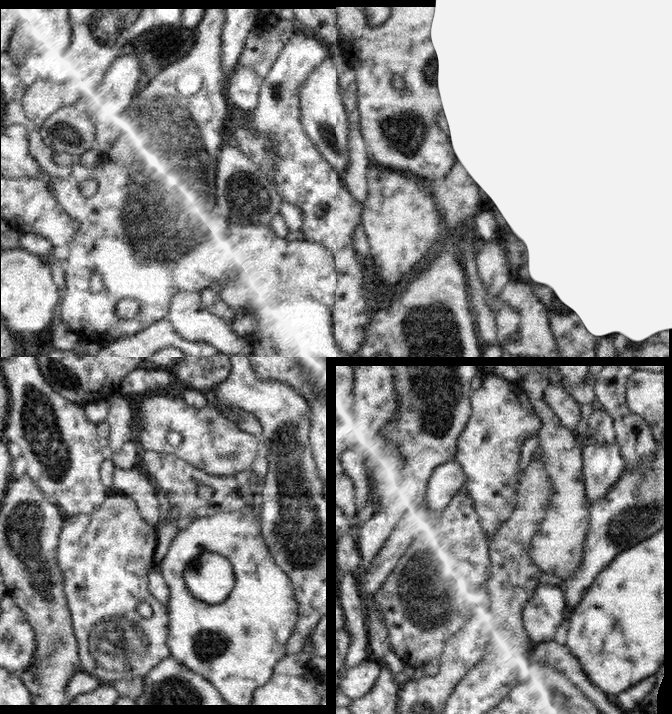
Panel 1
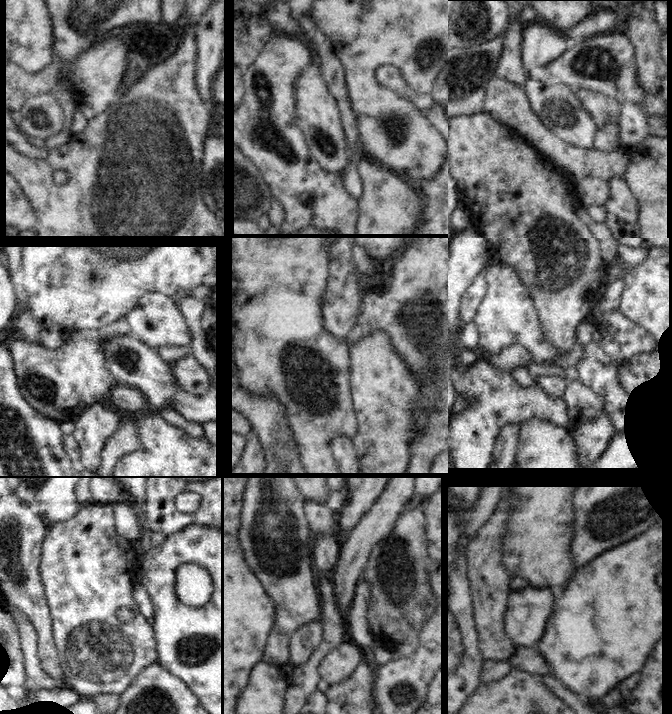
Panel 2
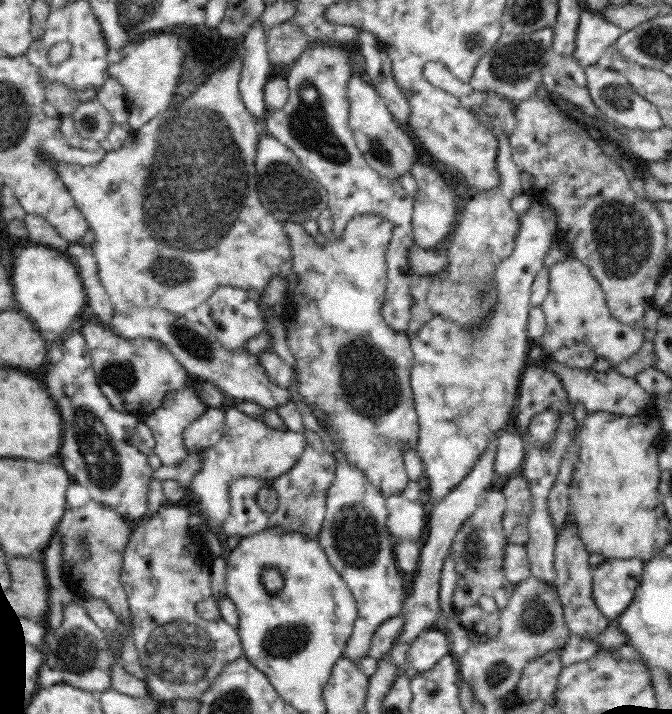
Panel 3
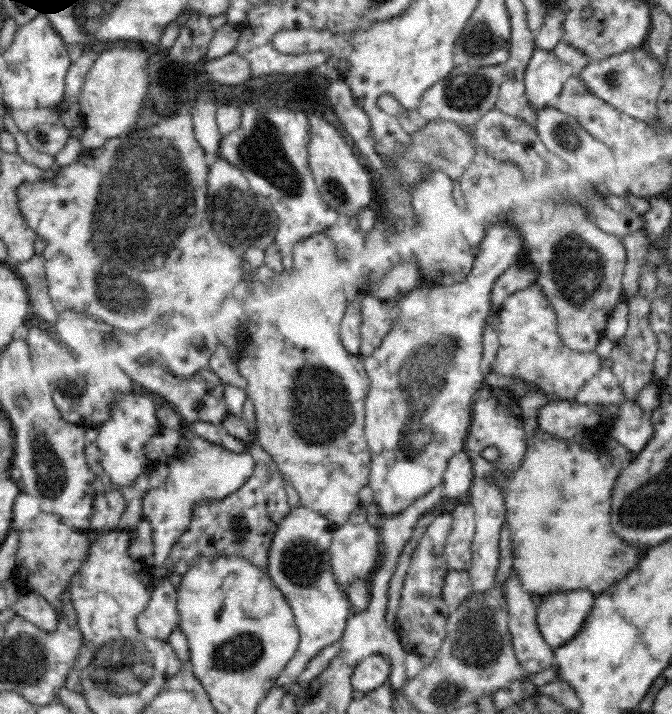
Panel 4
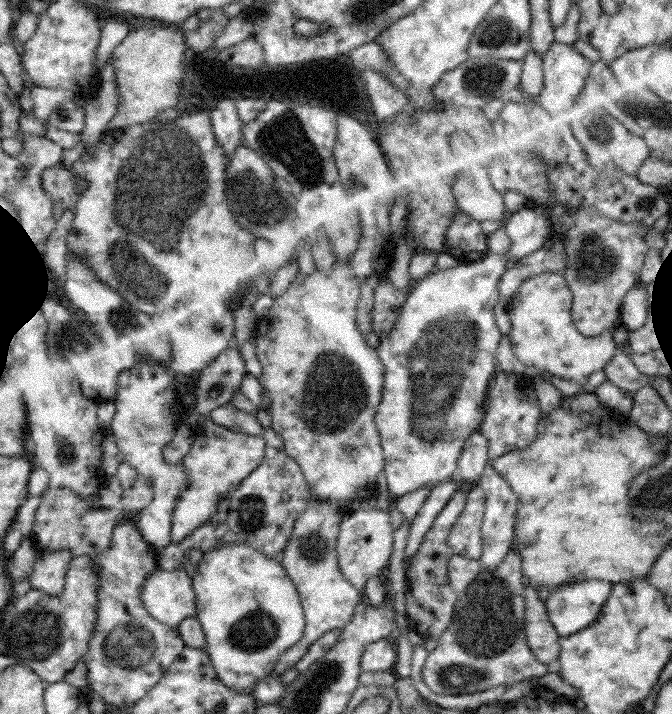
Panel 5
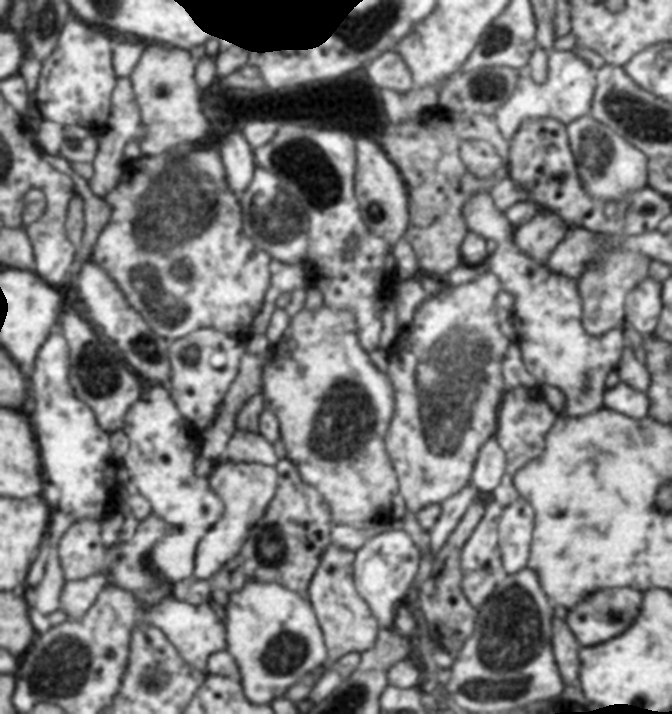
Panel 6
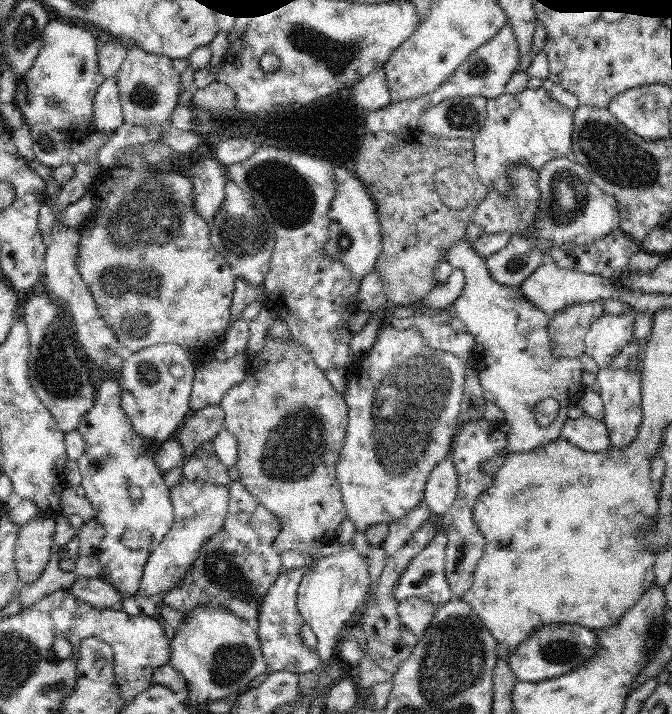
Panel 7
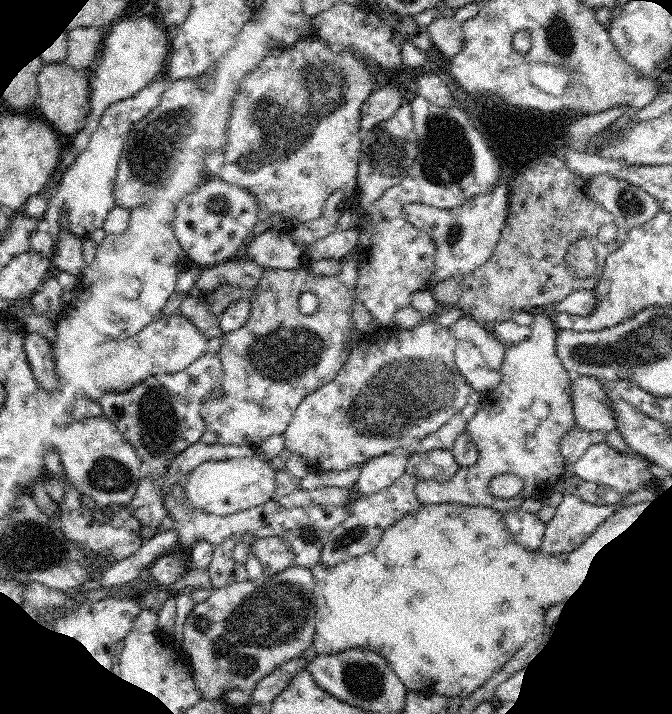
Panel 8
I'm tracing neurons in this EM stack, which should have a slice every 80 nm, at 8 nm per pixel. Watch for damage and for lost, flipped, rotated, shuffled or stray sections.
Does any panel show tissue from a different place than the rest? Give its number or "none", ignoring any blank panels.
none

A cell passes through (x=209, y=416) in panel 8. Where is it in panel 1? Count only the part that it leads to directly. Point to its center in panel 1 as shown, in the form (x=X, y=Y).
(x=288, y=288)

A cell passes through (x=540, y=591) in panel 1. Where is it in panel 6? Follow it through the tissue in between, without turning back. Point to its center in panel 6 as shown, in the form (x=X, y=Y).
(x=606, y=614)

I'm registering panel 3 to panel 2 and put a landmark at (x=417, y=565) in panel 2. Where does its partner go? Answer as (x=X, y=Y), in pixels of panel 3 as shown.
(x=498, y=551)

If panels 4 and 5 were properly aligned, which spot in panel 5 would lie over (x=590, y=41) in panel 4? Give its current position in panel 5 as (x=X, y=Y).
(x=611, y=34)

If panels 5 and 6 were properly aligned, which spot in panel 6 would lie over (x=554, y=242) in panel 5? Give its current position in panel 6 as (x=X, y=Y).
(x=558, y=253)

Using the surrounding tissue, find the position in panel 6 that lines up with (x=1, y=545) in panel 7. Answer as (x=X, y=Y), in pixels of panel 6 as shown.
(x=53, y=545)

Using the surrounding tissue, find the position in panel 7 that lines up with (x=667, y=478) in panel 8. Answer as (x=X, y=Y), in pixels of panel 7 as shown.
(x=665, y=300)

